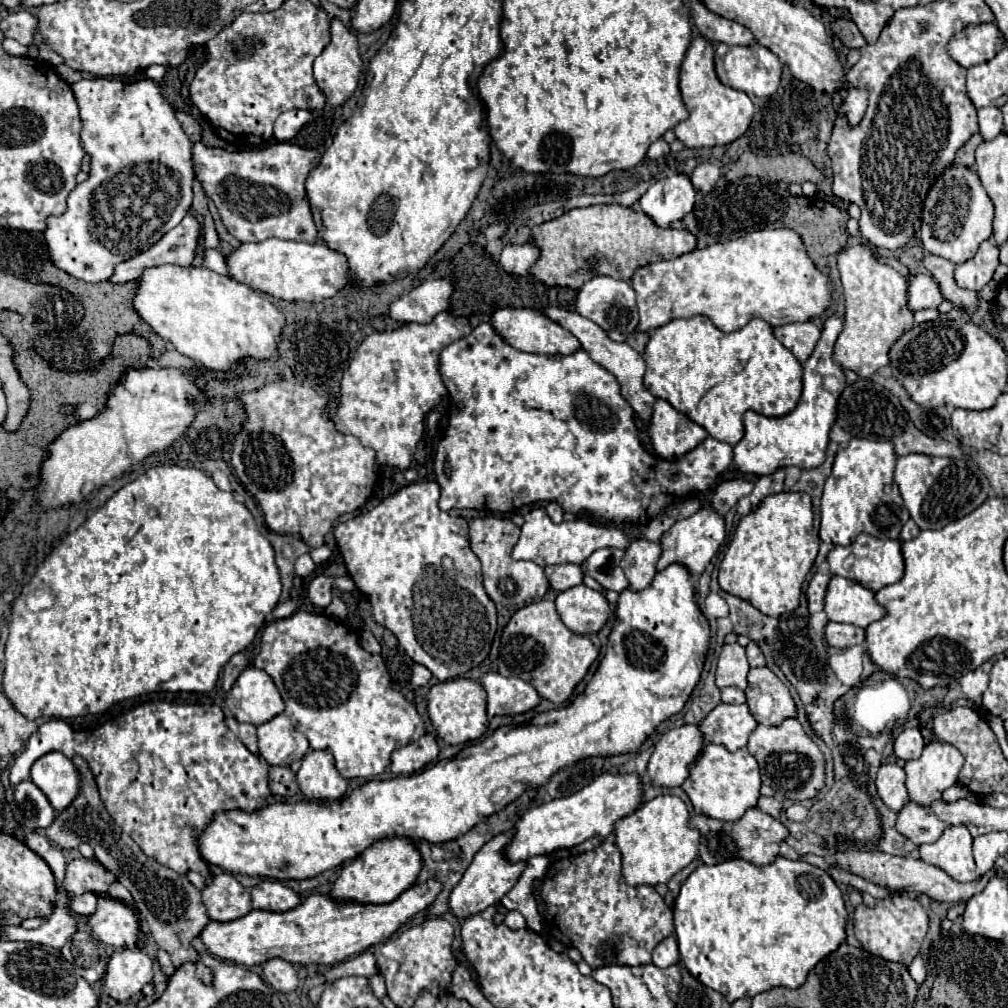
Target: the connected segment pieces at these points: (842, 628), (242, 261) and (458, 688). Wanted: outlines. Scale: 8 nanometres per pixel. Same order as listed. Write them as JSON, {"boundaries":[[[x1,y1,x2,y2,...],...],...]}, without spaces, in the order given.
{"boundaries":[[[828,621,824,637,826,637,826,643,830,647,834,647,834,649,846,649,846,647,864,643,864,629,860,629,856,625]],[[276,237,260,243,240,243,226,257,226,265,230,279,284,301,322,301,334,297,350,281,344,255,322,243,282,241]],[[456,677,454,681,436,683,428,693,428,717,436,729,436,735,448,745,460,745,482,737,488,729,486,715,486,691,478,681]]]}

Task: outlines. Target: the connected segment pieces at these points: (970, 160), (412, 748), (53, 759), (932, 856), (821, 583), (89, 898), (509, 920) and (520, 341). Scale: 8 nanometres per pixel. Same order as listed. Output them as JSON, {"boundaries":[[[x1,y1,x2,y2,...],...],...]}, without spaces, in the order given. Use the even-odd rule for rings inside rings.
{"boundaries":[[[974,133,972,137,970,137,970,141,962,147,962,149,958,149,958,153,956,153,956,163,958,165,964,165,964,167,972,167,974,165,974,151,976,151,976,147,982,143,982,137,980,137,980,133]],[[422,735,418,741,394,749,390,757,390,771,394,775,410,775,426,767,438,757,438,741,432,735]],[[56,751,42,755,32,765,30,779,48,797,56,813,64,811,74,801,80,789,80,775,76,767,70,759]],[[964,825,950,827,936,843,920,847,920,859,946,871,956,881,974,881,976,865,972,857,972,835]],[[816,573,816,575,812,577,812,581,810,581,810,585,808,585,808,591,806,591,806,599,808,599,808,611,810,611,810,613,818,613,818,611,822,611,828,581,830,581,830,575]],[[84,893,84,895,80,895,80,897,72,897,70,907,72,907,72,911,76,911,76,913,80,913,80,915,86,917,86,915,94,913,96,901,98,901,98,897,96,897,94,893]],[[510,911,510,913,506,915,504,923,506,923,510,929,522,929,522,927,526,927,526,919,524,919,522,913,518,913,518,911]],[[498,309,490,323,494,325,494,329,506,339,506,343,510,343,512,347,526,351,526,353,540,353,540,355,570,355,576,353,578,349,582,349,580,341,566,331,564,327,560,327,558,323,550,321,546,315,534,311,534,309]]]}

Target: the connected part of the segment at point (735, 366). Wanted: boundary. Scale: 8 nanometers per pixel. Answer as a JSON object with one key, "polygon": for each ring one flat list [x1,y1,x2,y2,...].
{"polygon":[[702,315,692,317,692,319,674,319,674,321,670,321,668,325,658,327,658,329,654,329,654,331,650,333,650,341,648,341,648,345,646,345,646,353,644,353,644,355,646,355,646,389,648,389,654,397,660,397,660,399,668,401,674,409,678,409,680,413,684,413,684,415,686,415,690,421,694,421,696,425,704,427,710,437,714,437,714,439,718,439,718,441,726,441,726,443,730,443,730,445,736,445,736,443,742,439,742,415,744,415,748,409,752,409,752,411,756,411,756,413,760,413,760,415,766,415,766,417,784,417,784,415,788,415,788,413,796,407,796,403,798,403,798,399,800,399,800,393,802,393,802,365,800,365,798,359,774,337,772,327,770,327,764,319,752,319,752,321,748,321,742,329,732,331,732,333,722,333,718,327,714,327,714,323,712,323,710,319,706,319,706,317,702,317]]}

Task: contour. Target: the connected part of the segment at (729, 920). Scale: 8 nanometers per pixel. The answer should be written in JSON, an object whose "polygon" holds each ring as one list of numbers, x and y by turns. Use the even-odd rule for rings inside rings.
{"polygon":[[776,857,770,865,754,865,732,859,718,865,700,865,682,883,674,903,674,925,678,949,686,969,706,987,722,993,734,1003,740,997,752,999,772,987,798,989,810,969,846,941,848,911,842,891,832,877,804,861]]}

